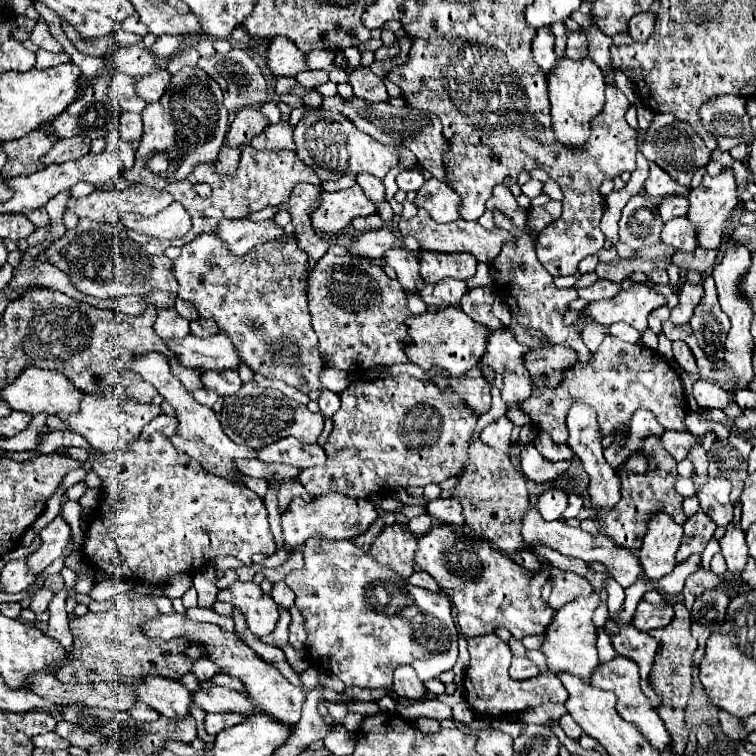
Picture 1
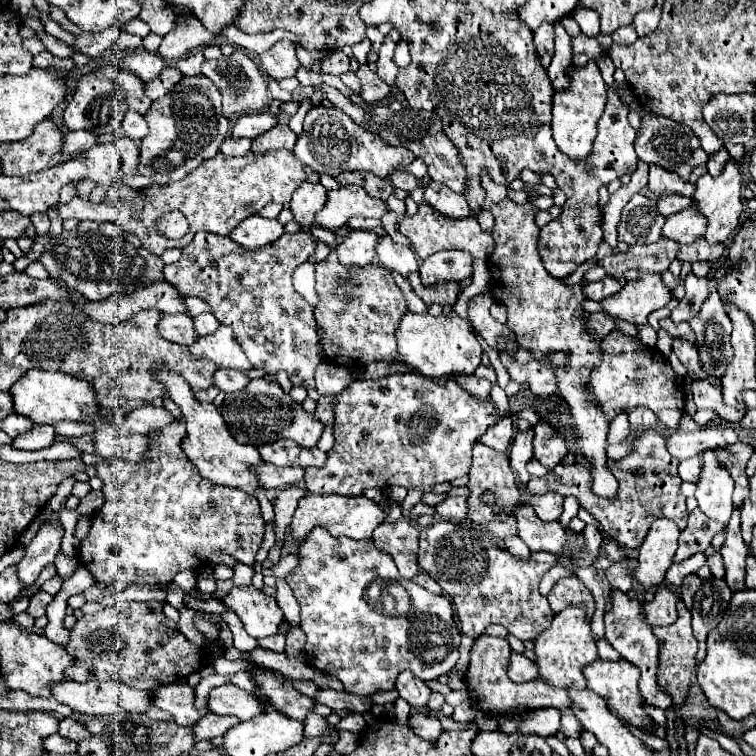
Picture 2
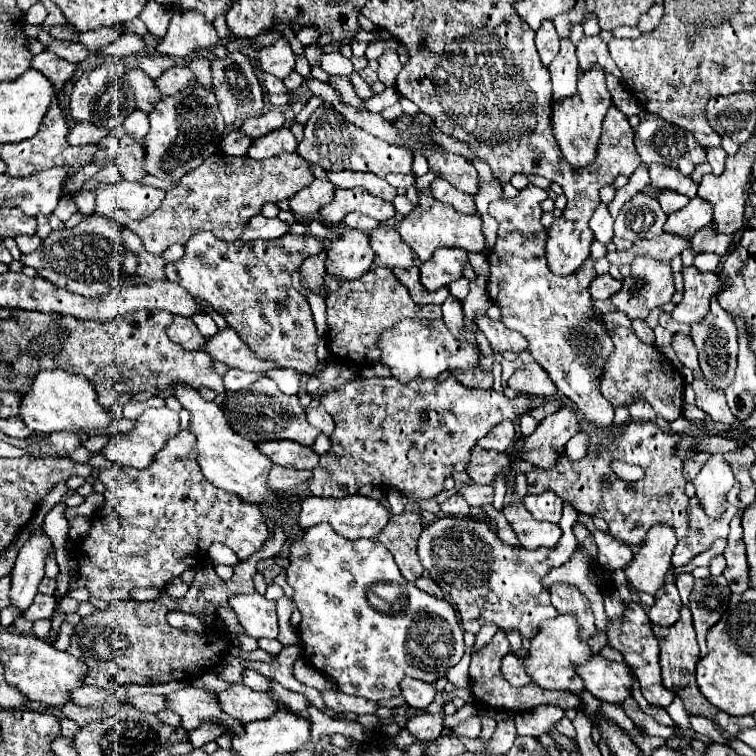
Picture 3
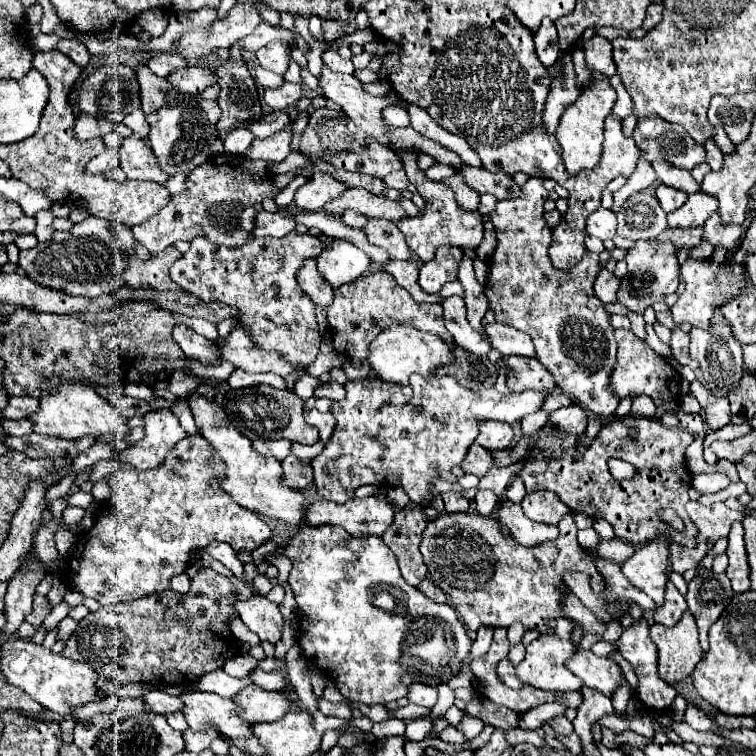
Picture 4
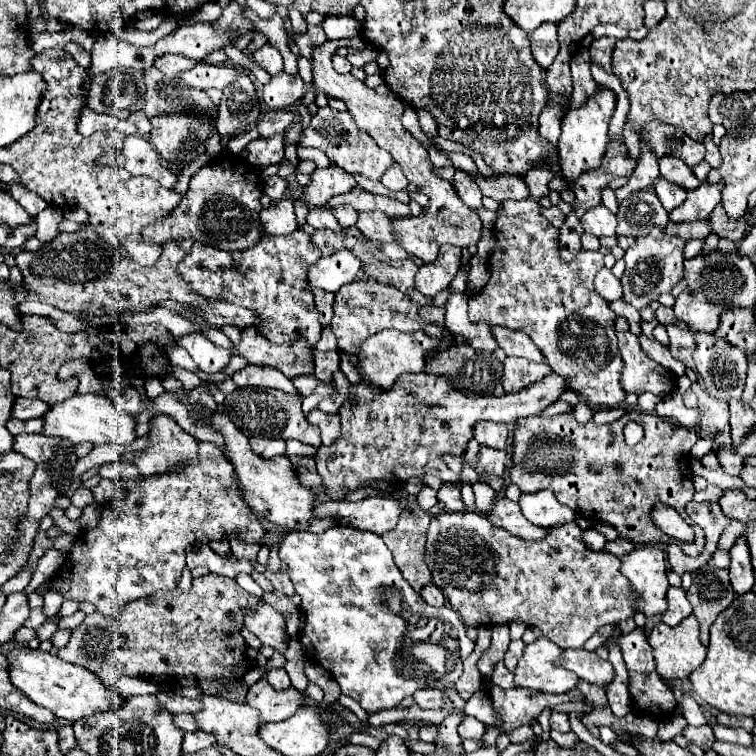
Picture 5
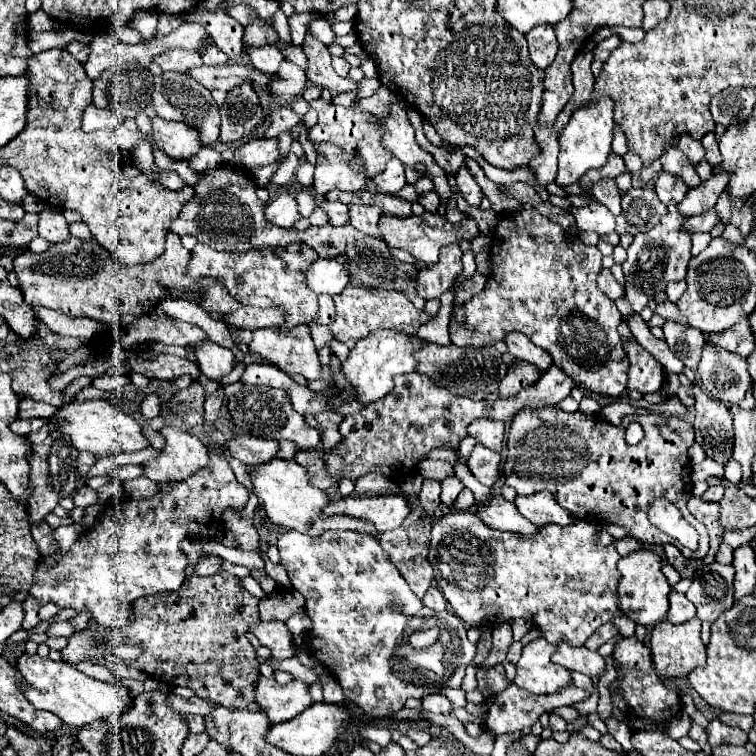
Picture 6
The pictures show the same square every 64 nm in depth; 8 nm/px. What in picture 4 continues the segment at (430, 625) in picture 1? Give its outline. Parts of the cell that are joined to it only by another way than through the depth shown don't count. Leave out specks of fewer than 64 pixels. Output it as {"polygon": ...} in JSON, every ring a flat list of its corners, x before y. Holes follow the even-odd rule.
{"polygon":[[340,526,302,528,288,540,284,554,292,562,288,584,292,586,298,604,298,644,302,646,306,660,332,678,346,698,364,704,384,704,406,696,406,686,410,682,448,682,470,652,470,640,456,610,450,604,436,604,418,588,408,586,396,557,380,536,352,538],[382,590,396,590,396,608,392,612,372,604,374,596],[422,616,430,618,436,628,428,640,414,636,414,622]]}

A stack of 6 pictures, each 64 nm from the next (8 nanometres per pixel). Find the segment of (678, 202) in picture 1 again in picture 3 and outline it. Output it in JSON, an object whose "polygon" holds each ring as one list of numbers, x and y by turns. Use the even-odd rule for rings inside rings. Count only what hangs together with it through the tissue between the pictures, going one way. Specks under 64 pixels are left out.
{"polygon":[[662,190,658,194,658,202,662,206,662,210,666,214,672,214,672,212,678,212,680,208,684,208,688,204,688,198,686,196,680,196,678,192,668,192,668,190]]}

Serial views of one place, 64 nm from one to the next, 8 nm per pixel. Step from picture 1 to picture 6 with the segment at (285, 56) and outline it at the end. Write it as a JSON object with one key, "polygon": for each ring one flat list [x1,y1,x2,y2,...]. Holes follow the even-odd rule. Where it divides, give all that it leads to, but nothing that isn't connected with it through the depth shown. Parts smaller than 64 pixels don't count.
{"polygon":[[266,44,260,48,246,48,246,52,250,56,252,66,258,68,260,72,268,72,268,74,276,74,280,60,284,60,284,54,272,44]]}

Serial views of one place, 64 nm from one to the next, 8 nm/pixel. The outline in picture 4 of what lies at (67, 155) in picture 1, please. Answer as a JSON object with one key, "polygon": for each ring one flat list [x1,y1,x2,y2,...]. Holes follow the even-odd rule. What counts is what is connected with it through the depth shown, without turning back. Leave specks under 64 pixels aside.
{"polygon":[[78,116,74,124,74,136,76,140,92,140,92,138,102,138,104,134,112,132,114,124,110,120,98,120,92,116]]}

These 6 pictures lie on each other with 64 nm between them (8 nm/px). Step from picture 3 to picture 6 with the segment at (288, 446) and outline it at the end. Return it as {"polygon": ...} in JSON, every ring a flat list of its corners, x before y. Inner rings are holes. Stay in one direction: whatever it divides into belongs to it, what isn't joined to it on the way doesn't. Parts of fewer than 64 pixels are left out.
{"polygon":[[238,436,226,442,228,456,238,458,242,464,260,464,276,456,280,448,278,440,256,438,256,436]]}

